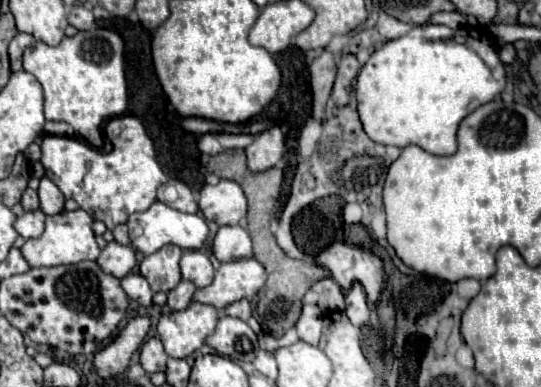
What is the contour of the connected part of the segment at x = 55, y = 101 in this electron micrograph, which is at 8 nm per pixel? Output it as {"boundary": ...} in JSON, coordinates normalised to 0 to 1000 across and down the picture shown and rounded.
{"boundary":[[[177,72],[163,83],[140,83],[137,93],[118,93],[107,119],[89,119],[81,109],[67,109],[59,124],[44,134],[44,181],[63,191],[67,207],[81,227],[81,295],[85,310],[115,310],[126,315],[140,346],[163,362],[170,377],[189,372],[189,320],[196,300],[229,295],[237,274],[237,227],[229,196],[229,103],[200,72]]]}

